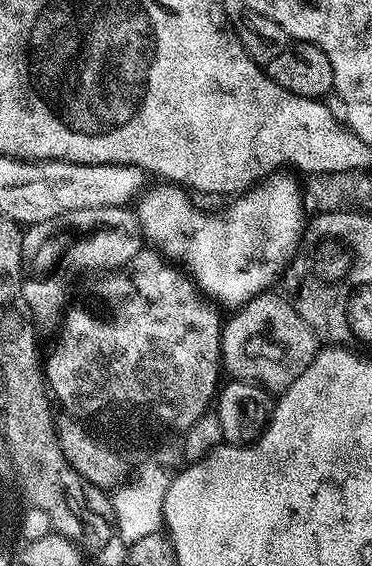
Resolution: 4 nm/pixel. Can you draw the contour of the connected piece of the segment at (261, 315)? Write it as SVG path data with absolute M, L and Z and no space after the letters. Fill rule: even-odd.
M277 291L252 297L247 304L230 312L228 316L224 318L221 327L221 364L224 372L230 378L251 381L270 394L280 395L287 387L291 387L291 383L295 383L295 379L303 375L303 371L312 363L313 357L319 351L319 342L311 327L307 327L305 320L295 311L292 300L285 298L284 301Z

